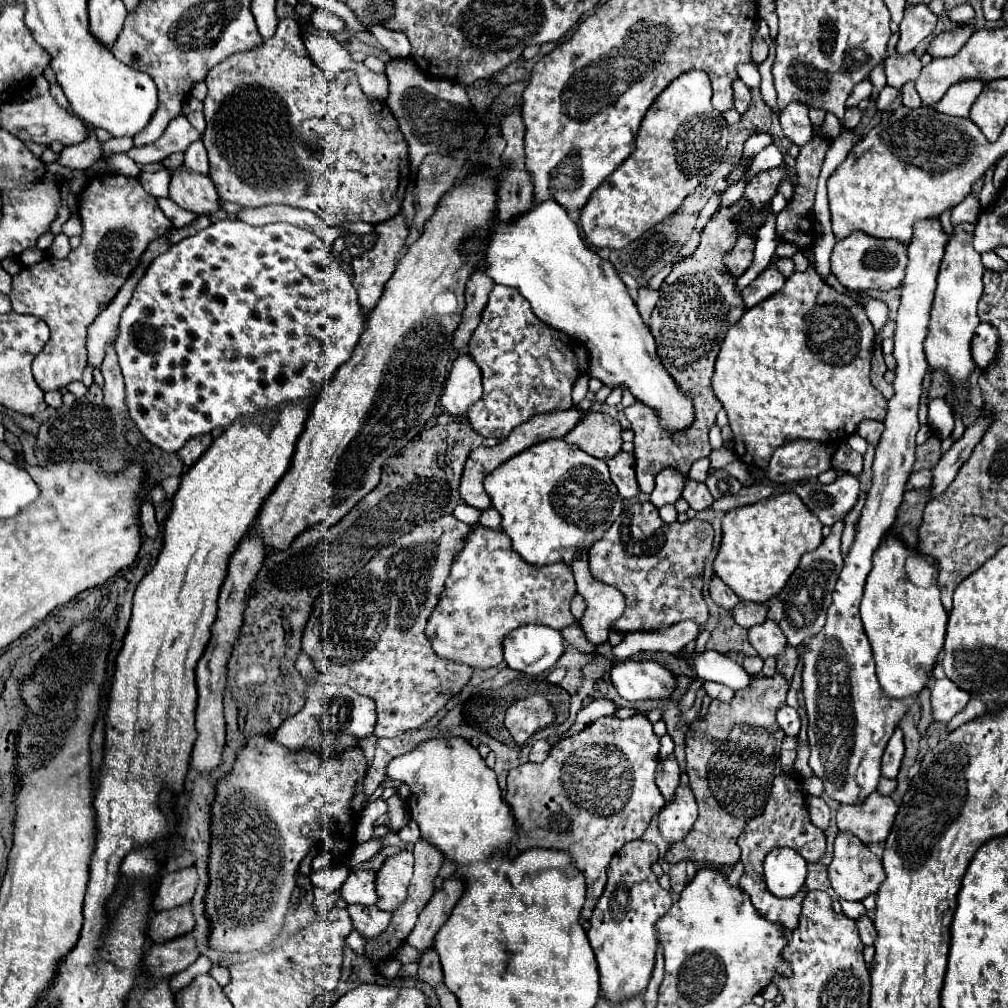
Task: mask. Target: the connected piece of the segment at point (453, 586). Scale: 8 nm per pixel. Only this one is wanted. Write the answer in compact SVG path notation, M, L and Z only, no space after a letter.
M481 525L473 527L473 533L467 537L461 553L455 557L451 565L451 573L445 581L445 591L441 593L435 613L431 615L425 629L439 657L471 665L475 669L497 667L503 661L503 637L519 625L533 623L561 631L573 621L573 615L569 611L569 603L575 595L575 581L571 569L565 563L533 567L527 561L523 561L513 549L503 549L503 537L495 537L495 533L501 533L501 530L493 531Z

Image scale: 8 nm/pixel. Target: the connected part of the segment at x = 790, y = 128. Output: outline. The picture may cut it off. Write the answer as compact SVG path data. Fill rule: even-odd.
M789 103L785 109L779 111L779 123L783 133L799 147L813 137L813 125L807 117L807 105Z

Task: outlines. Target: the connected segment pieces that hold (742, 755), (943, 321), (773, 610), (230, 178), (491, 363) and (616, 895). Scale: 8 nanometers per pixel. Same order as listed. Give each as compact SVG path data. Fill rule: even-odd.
M779 673L769 679L753 679L747 689L735 691L729 703L711 701L709 713L689 725L685 737L687 775L699 817L687 837L669 847L665 853L667 863L673 865L681 859L691 859L713 865L735 865L739 861L737 837L743 833L747 821L763 813L773 785L783 741L783 731L775 725L775 713L785 705L787 691L787 681Z
M959 223L953 225L953 233L945 247L945 257L939 267L937 275L937 289L931 307L931 319L925 337L925 357L933 369L945 369L957 383L957 395L947 395L951 407L965 405L965 381L975 369L971 361L971 337L975 327L979 325L977 317L977 303L983 293L983 273L985 267L981 263L981 255L973 249L973 223Z
M837 521L831 527L831 533L821 541L821 545L815 551L809 551L801 557L801 563L795 569L795 573L789 577L787 585L771 601L767 601L769 605L767 617L781 627L791 647L799 647L807 637L823 629L823 621L827 617L827 605L831 603L831 593L843 567L841 531L843 531L843 521Z
M281 19L277 25L277 31L271 39L267 39L259 49L255 51L245 51L245 53L235 53L231 59L219 63L215 69L211 69L211 73L207 73L207 97L205 97L205 121L207 121L207 131L203 135L203 145L209 153L209 177L215 183L215 189L219 191L219 197L223 201L231 201L231 203L239 203L243 207L263 207L263 205L289 205L289 207L299 207L299 209L309 209L313 213L317 213L327 225L339 225L345 221L365 221L371 225L377 225L381 221L387 221L391 217L395 217L401 211L401 201L403 201L403 193L407 189L409 183L409 153L407 153L407 143L403 139L403 133L399 133L399 123L393 117L391 109L387 107L387 103L377 103L371 101L353 71L343 71L337 75L325 75L323 69L319 69L319 65L315 65L311 61L311 57L307 55L307 49L303 45L303 37L301 37L301 29L293 19ZM257 147L263 149L263 155L267 151L267 159L263 159L267 165L249 165L245 159L245 149Z
M495 285L487 309L483 311L481 323L473 331L467 345L469 355L483 371L483 395L467 409L471 427L483 437L497 437L503 441L511 433L511 429L515 429L523 421L529 421L533 415L571 409L571 387L577 377L587 371L587 351L581 351L577 347L581 347L581 343L537 319L531 311L529 301L517 289Z
M639 839L623 845L609 863L607 887L593 909L587 937L597 957L603 997L613 1003L639 995L651 979L657 947L655 925L673 905L673 895L657 883L657 875L651 869L658 857L659 850L653 843Z

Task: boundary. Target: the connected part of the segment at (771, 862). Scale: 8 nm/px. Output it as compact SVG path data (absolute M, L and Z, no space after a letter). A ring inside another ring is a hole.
M775 847L763 863L767 889L775 897L793 897L805 883L807 863L789 847Z

